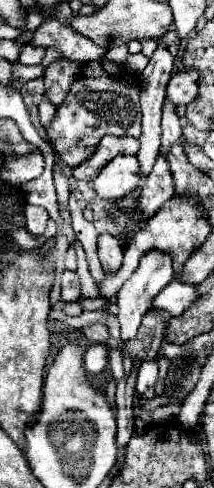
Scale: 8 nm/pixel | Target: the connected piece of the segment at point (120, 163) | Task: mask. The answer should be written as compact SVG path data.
M117 155L107 167L103 167L101 175L93 179L97 193L107 199L119 199L125 193L137 189L141 177L141 167L137 155Z

